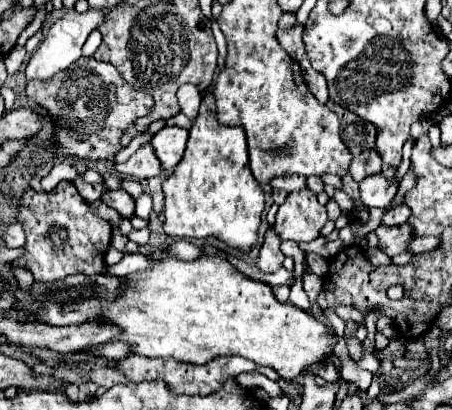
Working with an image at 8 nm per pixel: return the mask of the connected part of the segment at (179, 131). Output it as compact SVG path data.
M165 126L163 130L159 130L153 136L151 146L155 148L155 154L161 160L161 166L165 170L175 168L179 164L179 160L183 158L187 136L189 136L189 132L181 126Z

